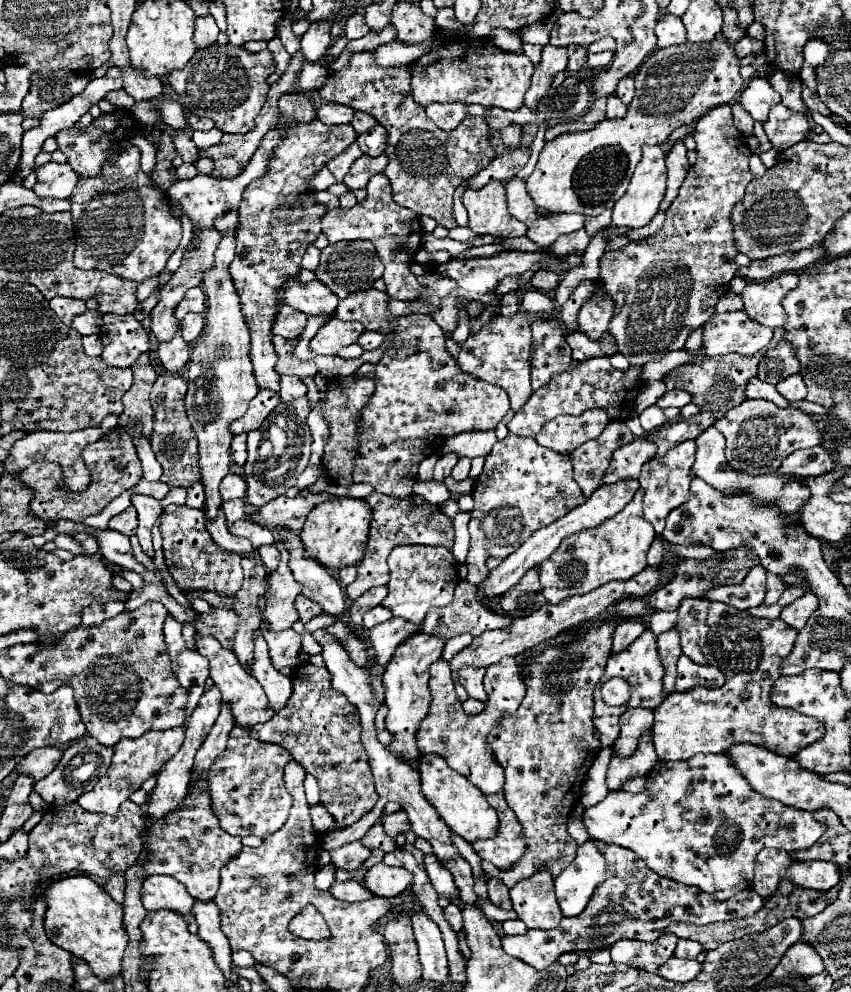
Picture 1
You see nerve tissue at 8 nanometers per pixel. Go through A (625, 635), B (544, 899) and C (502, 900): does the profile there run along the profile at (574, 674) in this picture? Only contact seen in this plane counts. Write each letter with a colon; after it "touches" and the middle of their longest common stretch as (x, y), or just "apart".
A: touches (612, 637)
B: touches (532, 875)
C: touches (498, 879)

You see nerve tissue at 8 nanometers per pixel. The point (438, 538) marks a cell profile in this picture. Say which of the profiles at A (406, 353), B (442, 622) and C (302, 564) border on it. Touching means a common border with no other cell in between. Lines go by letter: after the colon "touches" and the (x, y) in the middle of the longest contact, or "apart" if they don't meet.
A: touches (392, 496)
B: apart
C: touches (345, 593)

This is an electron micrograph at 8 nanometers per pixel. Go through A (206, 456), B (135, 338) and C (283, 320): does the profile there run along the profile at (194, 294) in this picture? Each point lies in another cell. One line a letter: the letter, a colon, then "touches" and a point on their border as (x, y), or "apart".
A: touches (205, 298)
B: apart
C: apart

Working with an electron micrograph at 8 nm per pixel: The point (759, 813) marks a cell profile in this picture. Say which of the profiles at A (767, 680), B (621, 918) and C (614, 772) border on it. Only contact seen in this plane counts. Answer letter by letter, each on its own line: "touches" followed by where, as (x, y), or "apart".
A: touches (690, 757)
B: touches (671, 878)
C: touches (651, 768)

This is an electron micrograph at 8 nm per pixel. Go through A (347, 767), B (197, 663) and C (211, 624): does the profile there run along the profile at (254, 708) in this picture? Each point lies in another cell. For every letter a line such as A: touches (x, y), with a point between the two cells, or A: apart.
A: touches (262, 722)
B: touches (207, 659)
C: touches (216, 640)

